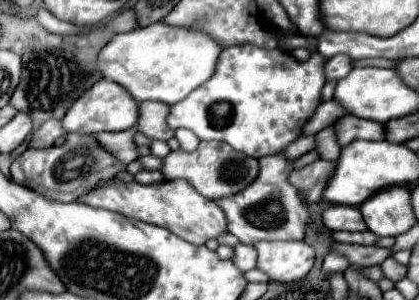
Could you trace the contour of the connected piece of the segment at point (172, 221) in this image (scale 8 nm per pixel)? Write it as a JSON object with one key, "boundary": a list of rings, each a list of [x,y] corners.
{"boundary":[[[112,180],[110,184],[104,184],[102,188],[96,188],[90,194],[82,196],[80,202],[162,226],[190,244],[204,244],[206,240],[218,238],[222,232],[226,232],[226,218],[220,206],[212,200],[206,200],[198,192],[194,192],[194,188],[186,184],[186,180],[172,180],[172,182],[148,184],[148,186],[138,182]]]}

